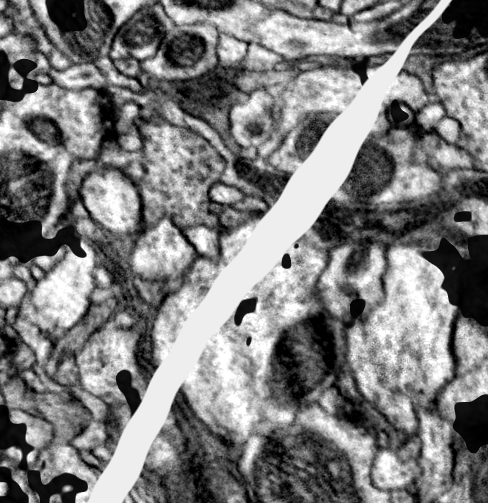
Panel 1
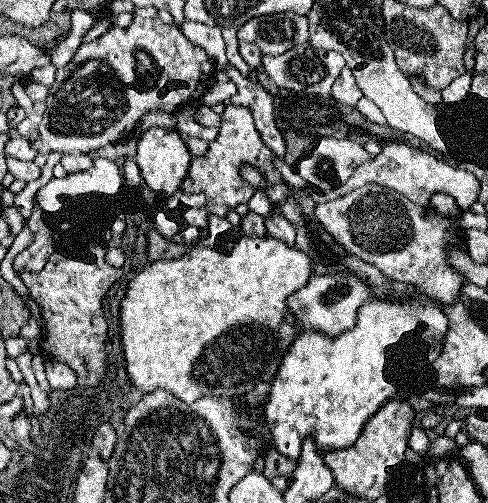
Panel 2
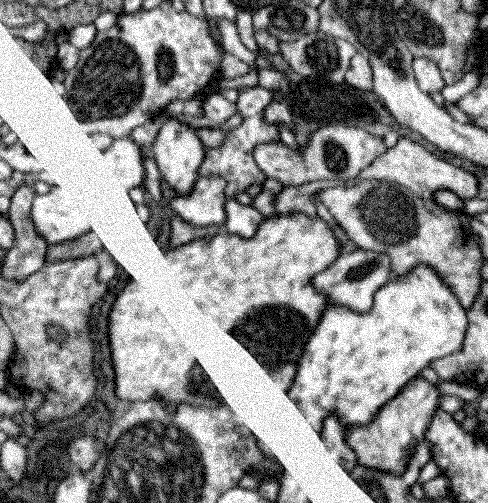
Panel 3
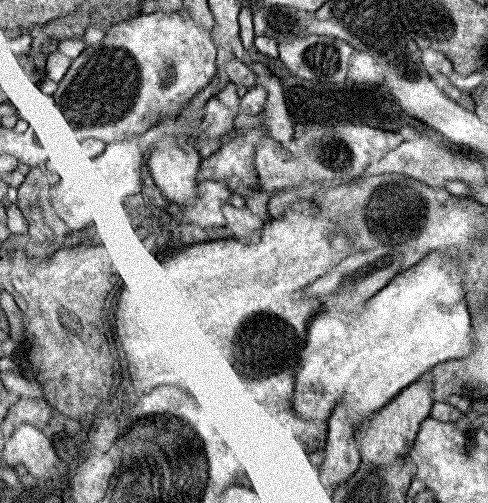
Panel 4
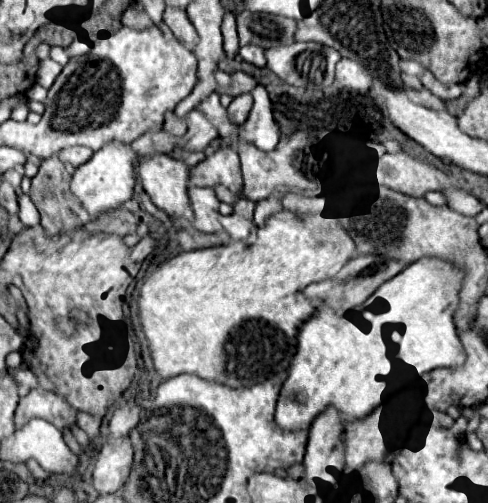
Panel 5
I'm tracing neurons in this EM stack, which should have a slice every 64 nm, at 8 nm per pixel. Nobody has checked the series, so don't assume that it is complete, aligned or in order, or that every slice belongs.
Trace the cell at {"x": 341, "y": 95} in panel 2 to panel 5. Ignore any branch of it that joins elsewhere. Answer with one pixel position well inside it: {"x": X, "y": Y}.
{"x": 351, "y": 74}

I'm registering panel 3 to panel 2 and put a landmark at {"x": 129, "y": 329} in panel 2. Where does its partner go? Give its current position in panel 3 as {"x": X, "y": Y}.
{"x": 111, "y": 344}

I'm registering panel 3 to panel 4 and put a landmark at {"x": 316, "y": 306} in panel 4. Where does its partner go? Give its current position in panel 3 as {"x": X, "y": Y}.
{"x": 329, "y": 294}

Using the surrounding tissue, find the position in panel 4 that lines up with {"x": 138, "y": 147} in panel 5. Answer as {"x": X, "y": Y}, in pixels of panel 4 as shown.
{"x": 150, "y": 139}

